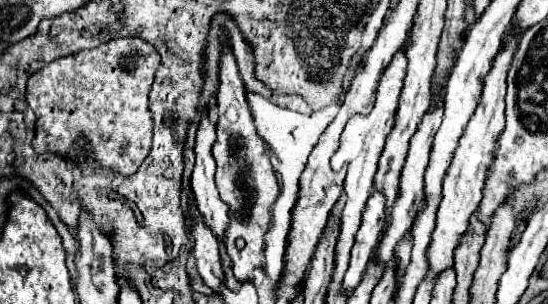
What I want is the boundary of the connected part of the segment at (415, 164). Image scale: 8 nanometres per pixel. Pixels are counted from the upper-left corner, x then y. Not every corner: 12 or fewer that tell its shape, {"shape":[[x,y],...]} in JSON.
{"shape":[[444,103],[410,139],[392,219],[374,255],[392,259],[424,199],[424,171]]}

